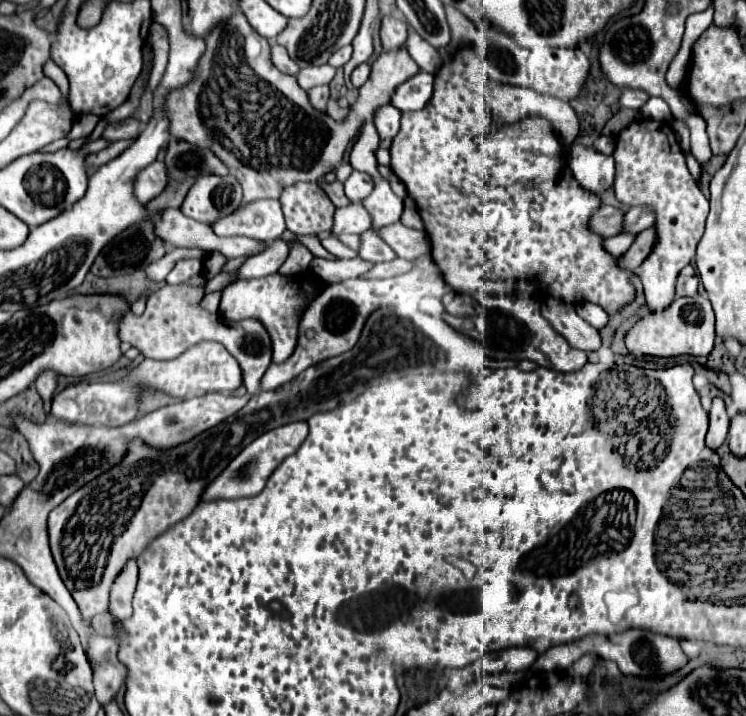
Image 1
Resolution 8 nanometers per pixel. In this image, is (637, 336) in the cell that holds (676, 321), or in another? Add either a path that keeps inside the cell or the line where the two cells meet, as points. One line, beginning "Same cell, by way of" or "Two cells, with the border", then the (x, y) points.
Same cell, by way of (659, 342)

